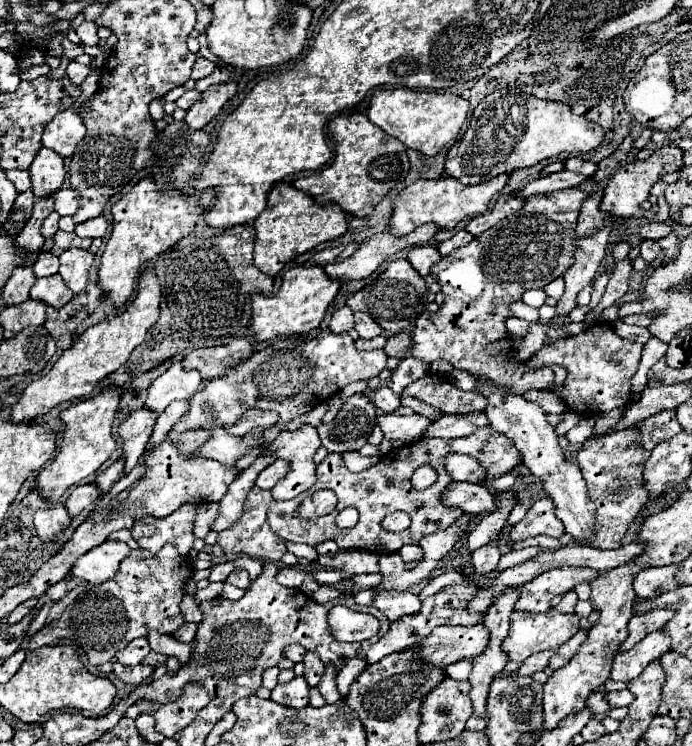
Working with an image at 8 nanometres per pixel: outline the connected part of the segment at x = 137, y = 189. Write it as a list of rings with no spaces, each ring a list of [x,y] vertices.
[[[150,176],[142,178],[128,194],[112,204],[114,228],[110,240],[106,242],[106,252],[100,258],[98,276],[102,290],[114,300],[116,308],[120,308],[134,292],[142,264],[188,236],[194,230],[200,214],[202,206],[198,196],[188,196],[176,188],[156,190],[156,184]]]

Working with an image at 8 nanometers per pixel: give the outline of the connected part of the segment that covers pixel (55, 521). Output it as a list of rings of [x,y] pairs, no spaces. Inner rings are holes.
[[[62,504],[50,508],[38,508],[34,514],[34,526],[42,540],[52,540],[58,532],[70,526],[70,516]]]

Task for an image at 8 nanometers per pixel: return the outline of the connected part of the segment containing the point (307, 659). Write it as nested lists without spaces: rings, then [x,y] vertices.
[[[308,652],[306,656],[304,656],[304,678],[306,678],[306,682],[310,684],[310,686],[316,686],[318,682],[320,682],[320,678],[322,678],[322,672],[324,672],[324,664],[322,664],[322,660],[316,656],[316,654],[312,654],[312,652]]]

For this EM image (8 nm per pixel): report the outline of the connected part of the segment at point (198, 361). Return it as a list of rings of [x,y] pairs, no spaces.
[[[234,338],[230,344],[224,346],[192,350],[182,362],[188,368],[196,368],[204,380],[210,380],[220,374],[226,374],[226,370],[230,370],[250,354],[252,354],[250,338]]]

